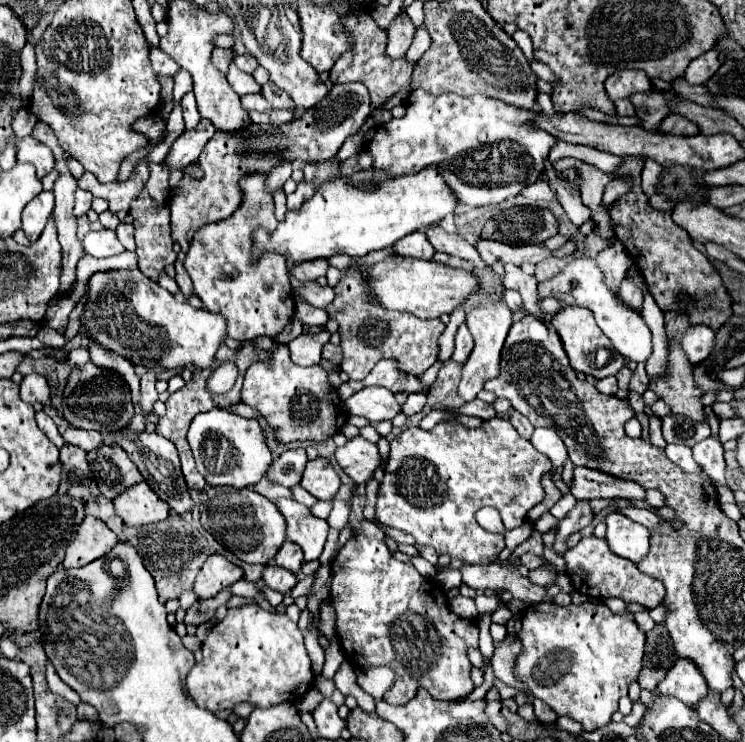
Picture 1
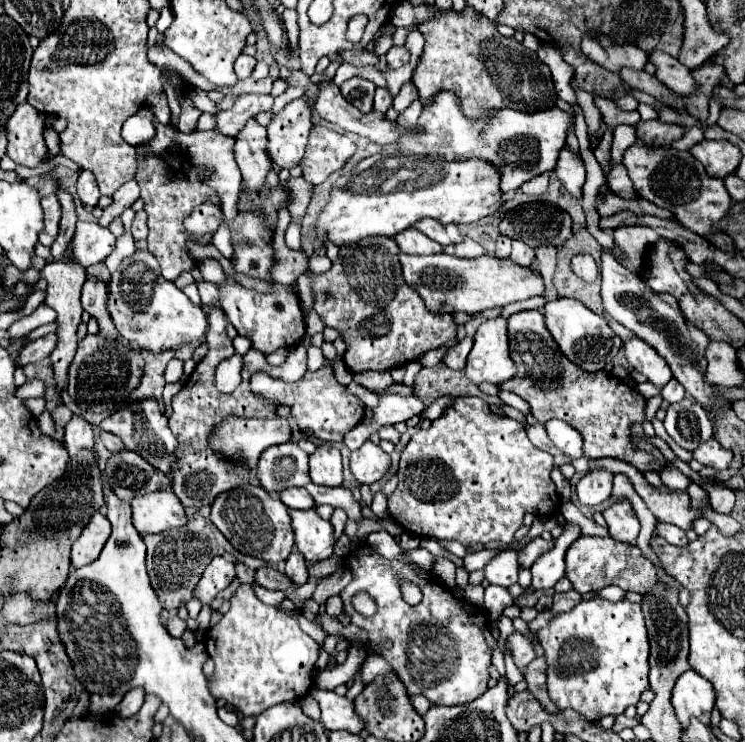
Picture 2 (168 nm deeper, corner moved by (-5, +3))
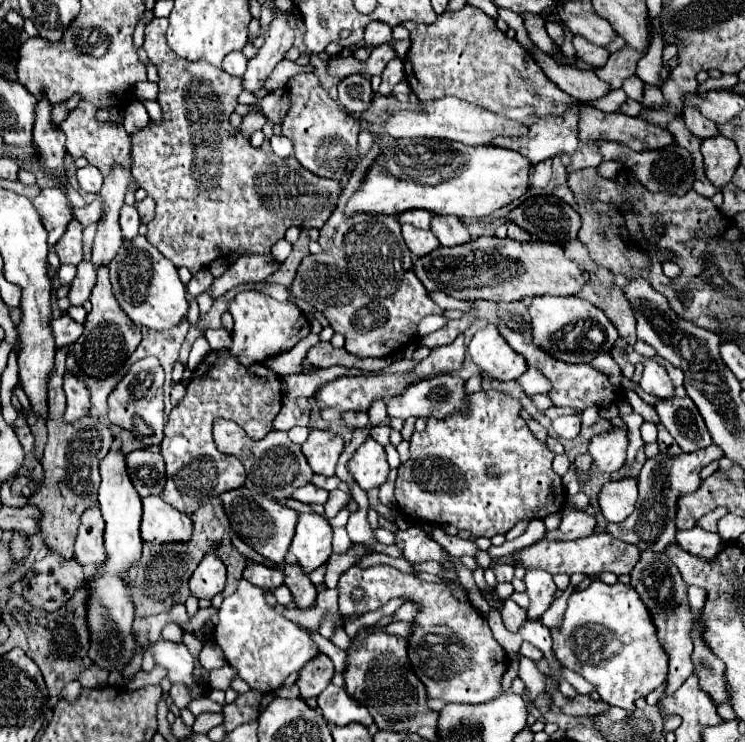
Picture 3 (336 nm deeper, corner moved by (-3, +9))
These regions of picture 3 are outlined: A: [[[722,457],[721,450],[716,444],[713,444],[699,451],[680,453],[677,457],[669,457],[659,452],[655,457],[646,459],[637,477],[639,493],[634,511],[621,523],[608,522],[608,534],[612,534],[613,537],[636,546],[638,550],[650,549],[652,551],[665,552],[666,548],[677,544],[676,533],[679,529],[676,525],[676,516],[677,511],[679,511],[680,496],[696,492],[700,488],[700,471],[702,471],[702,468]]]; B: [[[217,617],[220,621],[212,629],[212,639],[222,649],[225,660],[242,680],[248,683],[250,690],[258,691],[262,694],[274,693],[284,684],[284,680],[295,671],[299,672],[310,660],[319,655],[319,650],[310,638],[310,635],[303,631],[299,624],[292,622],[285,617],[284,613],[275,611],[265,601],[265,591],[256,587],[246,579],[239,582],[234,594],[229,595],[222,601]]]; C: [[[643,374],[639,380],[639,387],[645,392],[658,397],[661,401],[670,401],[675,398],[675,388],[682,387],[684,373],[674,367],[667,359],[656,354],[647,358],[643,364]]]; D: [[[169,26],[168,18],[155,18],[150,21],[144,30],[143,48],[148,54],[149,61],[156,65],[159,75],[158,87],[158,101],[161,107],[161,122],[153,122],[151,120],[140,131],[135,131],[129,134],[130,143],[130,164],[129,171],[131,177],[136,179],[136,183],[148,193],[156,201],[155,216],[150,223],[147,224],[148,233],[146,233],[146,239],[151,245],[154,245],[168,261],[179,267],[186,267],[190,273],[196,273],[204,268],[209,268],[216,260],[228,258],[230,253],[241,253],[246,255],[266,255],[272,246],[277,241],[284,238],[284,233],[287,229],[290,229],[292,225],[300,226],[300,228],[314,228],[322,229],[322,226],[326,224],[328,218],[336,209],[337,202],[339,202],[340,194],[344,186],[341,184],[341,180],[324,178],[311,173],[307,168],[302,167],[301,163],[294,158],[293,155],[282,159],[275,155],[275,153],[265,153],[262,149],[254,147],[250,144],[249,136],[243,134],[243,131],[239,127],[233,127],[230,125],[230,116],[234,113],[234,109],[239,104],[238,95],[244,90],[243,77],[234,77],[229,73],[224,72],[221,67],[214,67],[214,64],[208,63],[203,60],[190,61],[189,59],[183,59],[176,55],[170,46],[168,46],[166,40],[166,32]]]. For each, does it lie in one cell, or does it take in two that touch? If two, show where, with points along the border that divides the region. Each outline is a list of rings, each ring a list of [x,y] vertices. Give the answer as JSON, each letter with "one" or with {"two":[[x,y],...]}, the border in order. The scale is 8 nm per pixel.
{"A":"one","B":"one","C":{"two":[[653,357],[665,370],[675,387]]},"D":"one"}

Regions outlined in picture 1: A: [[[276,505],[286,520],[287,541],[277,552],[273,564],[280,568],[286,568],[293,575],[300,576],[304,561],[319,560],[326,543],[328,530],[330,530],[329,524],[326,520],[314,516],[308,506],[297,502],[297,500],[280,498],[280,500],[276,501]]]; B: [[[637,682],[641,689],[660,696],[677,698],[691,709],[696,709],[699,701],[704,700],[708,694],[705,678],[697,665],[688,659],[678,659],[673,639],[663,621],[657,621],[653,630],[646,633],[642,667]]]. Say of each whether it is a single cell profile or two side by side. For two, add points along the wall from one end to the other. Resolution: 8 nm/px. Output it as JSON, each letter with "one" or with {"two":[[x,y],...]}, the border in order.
{"A":{"two":[[287,540],[296,543],[300,547],[304,560]]},"B":{"two":[[677,658],[657,684],[655,688],[657,693]]}}

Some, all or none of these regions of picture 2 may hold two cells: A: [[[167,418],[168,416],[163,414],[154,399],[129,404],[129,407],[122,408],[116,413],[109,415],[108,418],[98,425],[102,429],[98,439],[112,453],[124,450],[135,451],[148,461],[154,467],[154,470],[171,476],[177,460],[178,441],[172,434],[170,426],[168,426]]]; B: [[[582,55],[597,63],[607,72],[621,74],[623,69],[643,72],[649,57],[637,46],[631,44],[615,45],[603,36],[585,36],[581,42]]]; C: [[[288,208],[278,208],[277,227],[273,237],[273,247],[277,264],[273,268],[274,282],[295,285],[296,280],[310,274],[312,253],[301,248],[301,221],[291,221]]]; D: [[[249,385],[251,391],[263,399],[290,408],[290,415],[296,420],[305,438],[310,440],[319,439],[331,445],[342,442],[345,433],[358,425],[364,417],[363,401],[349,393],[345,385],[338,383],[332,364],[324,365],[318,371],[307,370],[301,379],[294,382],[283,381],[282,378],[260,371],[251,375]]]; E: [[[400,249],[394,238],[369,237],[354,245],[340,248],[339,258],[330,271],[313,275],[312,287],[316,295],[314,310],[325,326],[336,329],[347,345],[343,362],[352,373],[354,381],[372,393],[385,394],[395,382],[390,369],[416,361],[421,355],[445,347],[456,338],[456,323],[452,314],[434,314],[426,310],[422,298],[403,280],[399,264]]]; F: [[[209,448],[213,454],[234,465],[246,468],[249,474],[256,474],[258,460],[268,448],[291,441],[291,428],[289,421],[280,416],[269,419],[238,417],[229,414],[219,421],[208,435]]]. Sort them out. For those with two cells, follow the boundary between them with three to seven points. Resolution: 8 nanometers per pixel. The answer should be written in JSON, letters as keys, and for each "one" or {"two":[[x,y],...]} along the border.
{"A":{"two":[[102,431],[106,430],[116,435],[125,449]]},"B":"one","C":{"two":[[291,221],[284,230],[284,242],[292,249],[300,248]]},"D":"one","E":{"two":[[389,370],[369,369],[354,374]]},"F":"one"}

